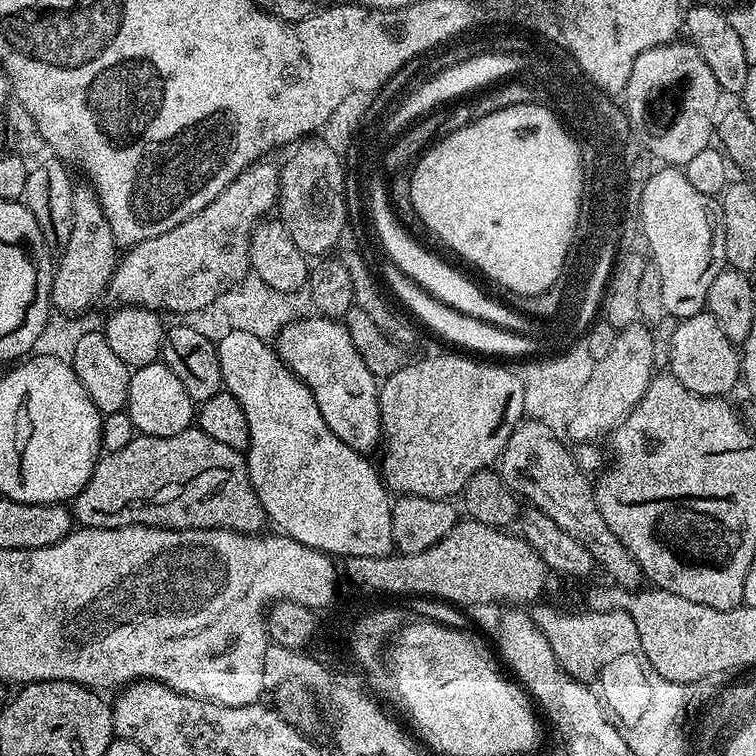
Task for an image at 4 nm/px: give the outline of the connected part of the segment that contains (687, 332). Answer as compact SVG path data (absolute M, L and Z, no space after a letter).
M708 311L693 316L683 317L679 321L674 338L670 343L670 375L678 378L686 390L699 396L727 397L742 376L742 356L737 345L730 342L722 326L718 326L718 318Z

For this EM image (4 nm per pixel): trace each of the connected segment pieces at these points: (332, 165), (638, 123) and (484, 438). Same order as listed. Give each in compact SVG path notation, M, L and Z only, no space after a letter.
M316 138L301 139L291 149L293 152L285 158L284 164L282 160L279 165L278 216L284 221L290 238L294 238L294 246L309 258L320 258L331 253L328 251L343 238L349 221L345 204L345 165L342 163L342 156L326 141L312 139Z
M677 38L671 44L659 44L638 54L630 70L628 85L622 93L622 107L628 114L628 121L635 130L636 137L656 160L664 160L660 162L668 166L683 166L713 143L714 129L718 123L716 107L719 106L720 99L720 87L710 66L706 66L706 58L702 58L702 54L691 42Z
M468 354L456 355L460 356L428 356L413 364L405 362L394 374L383 377L380 384L384 431L382 479L393 493L435 500L459 497L474 474L491 469L499 461L510 434L525 419L524 387L513 369L511 372L500 365L503 363L485 362Z

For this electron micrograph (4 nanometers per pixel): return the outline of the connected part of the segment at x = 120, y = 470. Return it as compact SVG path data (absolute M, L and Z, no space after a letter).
M195 426L169 436L138 434L123 450L104 452L97 459L86 486L71 501L70 511L75 523L85 528L121 528L131 524L151 524L153 528L207 525L256 534L266 524L264 507L250 482L245 453L210 438L210 434Z

